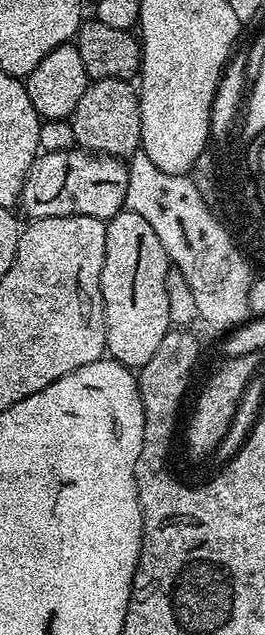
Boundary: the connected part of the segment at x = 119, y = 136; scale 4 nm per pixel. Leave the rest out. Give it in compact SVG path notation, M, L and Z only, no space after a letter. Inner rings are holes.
M100 78L91 81L80 104L68 121L74 141L81 149L92 154L109 154L111 158L125 159L139 149L142 140L140 104L137 89L124 78Z

